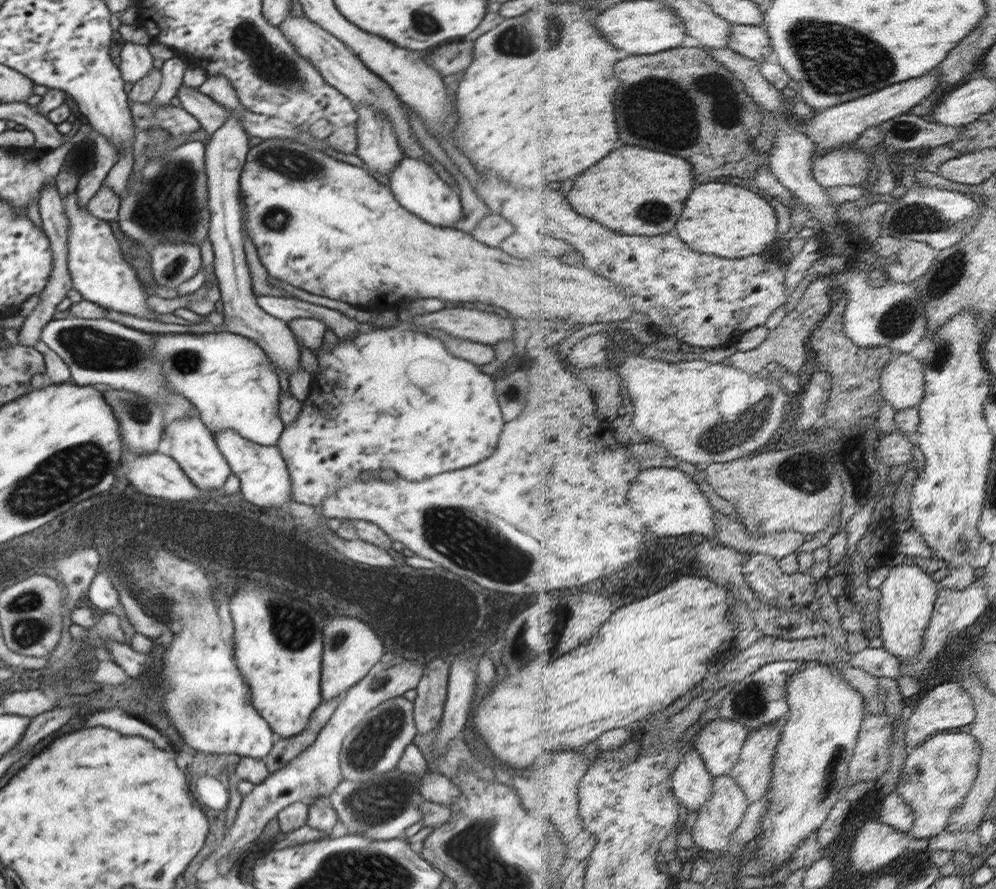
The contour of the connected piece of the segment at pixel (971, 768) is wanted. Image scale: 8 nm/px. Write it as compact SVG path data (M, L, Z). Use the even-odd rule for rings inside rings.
M966 732L942 733L920 745L913 752L909 752L896 791L909 803L915 813L915 822L909 831L914 838L928 839L928 836L938 836L947 830L946 820L950 820L952 814L965 805L968 795L976 784L979 777L980 755L980 740L973 733L966 734Z

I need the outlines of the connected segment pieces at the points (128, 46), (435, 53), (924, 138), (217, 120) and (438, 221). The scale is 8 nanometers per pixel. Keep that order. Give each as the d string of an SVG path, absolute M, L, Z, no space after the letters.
M126 41L120 58L119 69L126 83L136 84L153 67L152 54L148 51L147 45Z
M474 41L440 46L428 51L425 61L442 76L460 72L472 62L473 44Z
M908 113L887 120L881 127L886 133L884 145L890 151L950 145L968 130L968 125L948 126L928 116Z
M181 85L177 96L181 107L195 116L201 128L210 136L225 123L230 115L233 115L225 106L210 96L198 92L196 88Z
M404 156L389 174L389 188L394 198L412 214L427 223L440 228L452 228L452 224L462 218L461 198L457 190L452 189L434 171L432 166L421 160Z

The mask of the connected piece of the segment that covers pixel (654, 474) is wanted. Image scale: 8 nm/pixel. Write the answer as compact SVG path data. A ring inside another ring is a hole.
M649 466L652 470L644 470L638 476L636 484L630 490L630 504L636 512L646 518L646 524L652 532L664 536L680 536L684 534L712 534L715 528L716 510L710 498L702 492L700 484L694 477L684 472L683 468L665 468Z

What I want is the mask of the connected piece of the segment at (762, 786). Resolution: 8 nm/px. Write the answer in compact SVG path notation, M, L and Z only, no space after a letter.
M788 718L786 722L784 726L773 724L771 728L762 728L748 739L739 763L731 774L744 788L750 805L771 790L772 779L775 778L776 755Z

